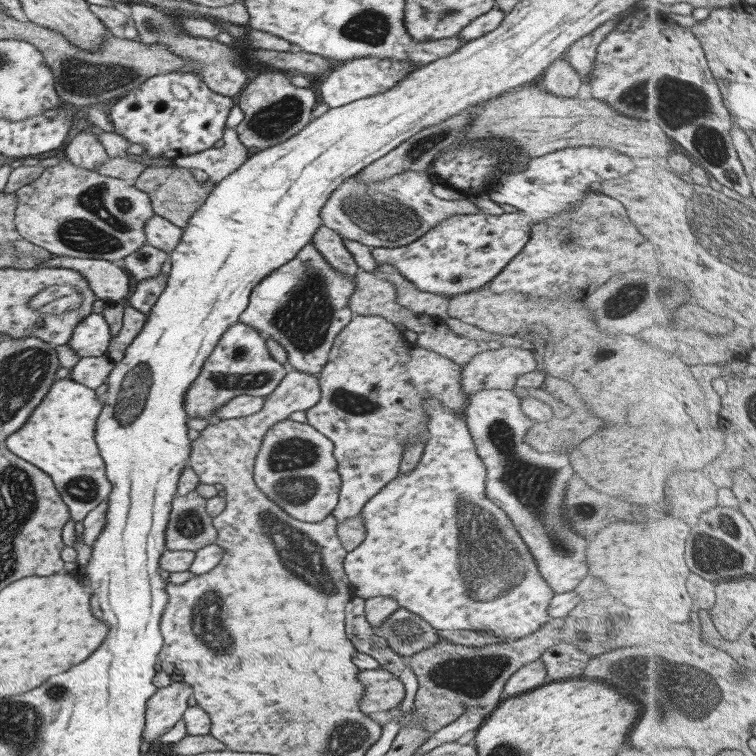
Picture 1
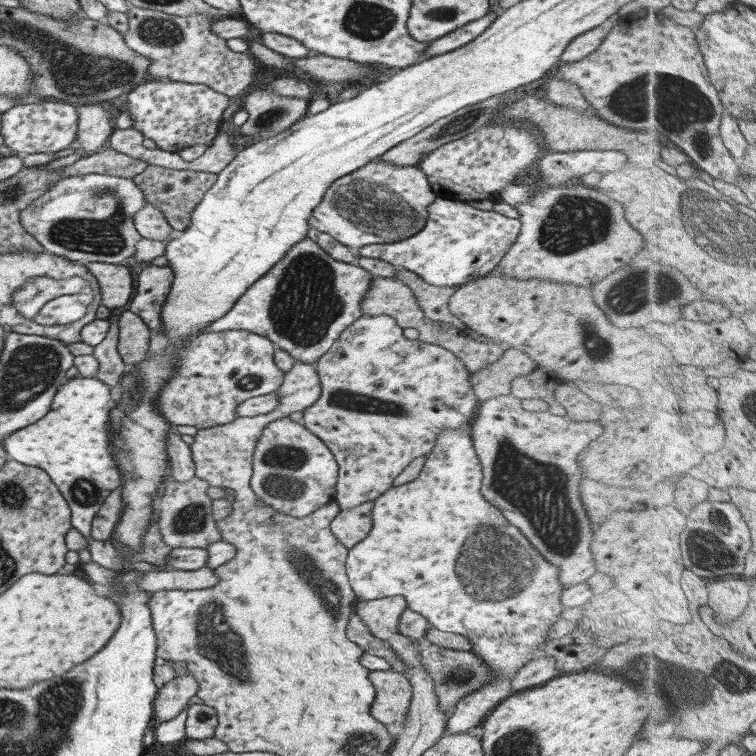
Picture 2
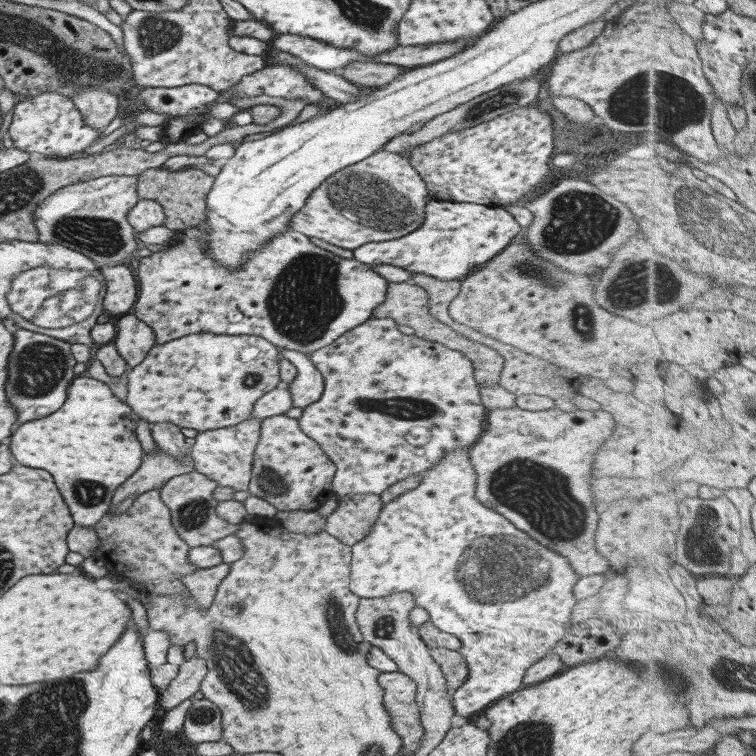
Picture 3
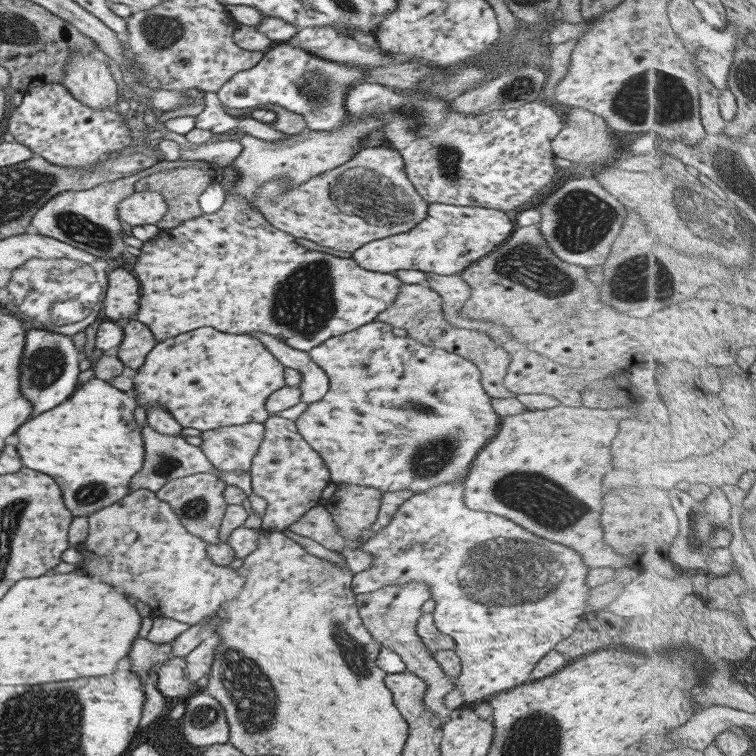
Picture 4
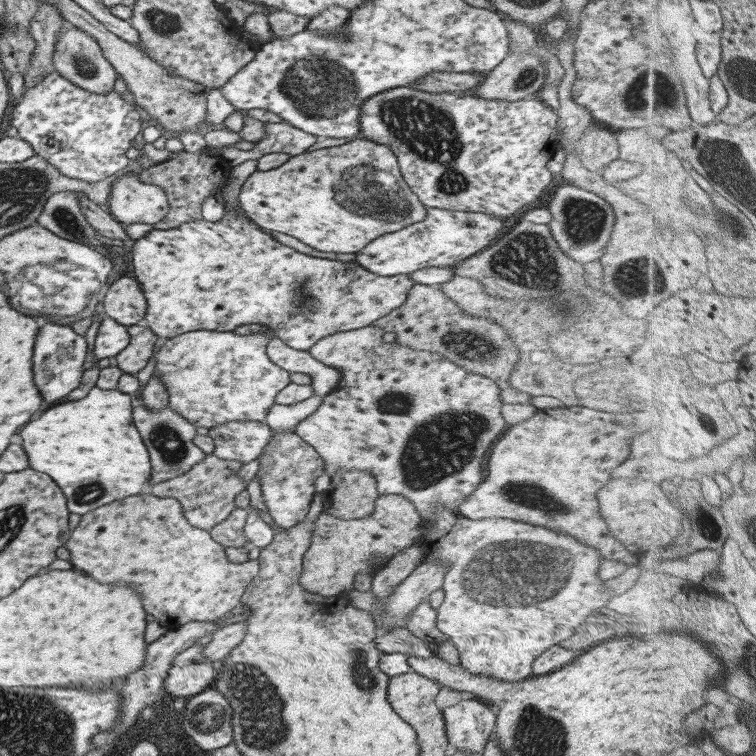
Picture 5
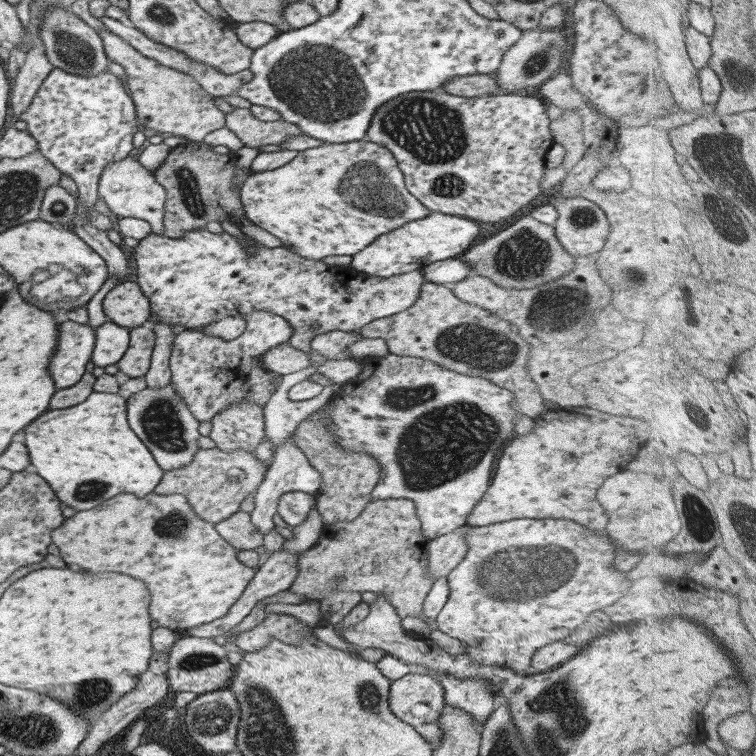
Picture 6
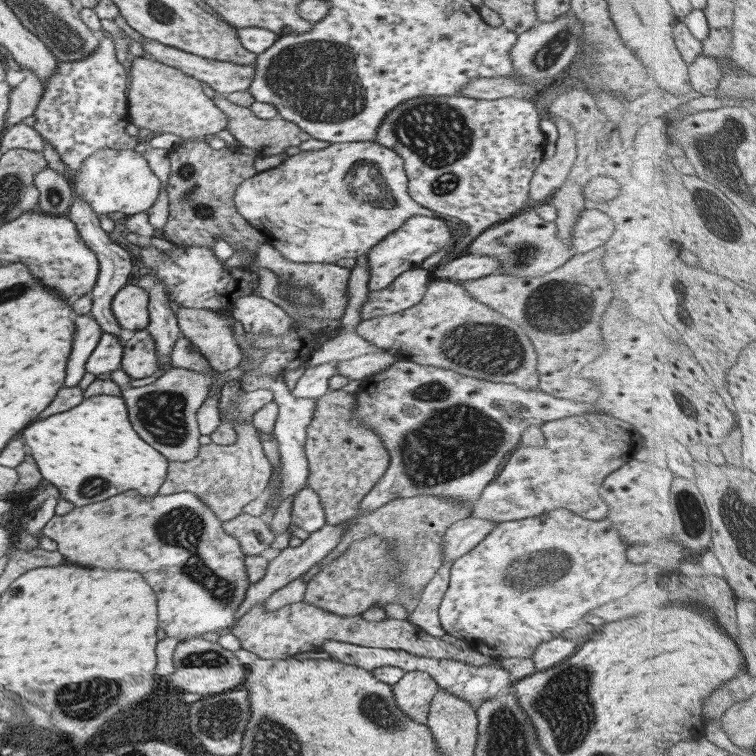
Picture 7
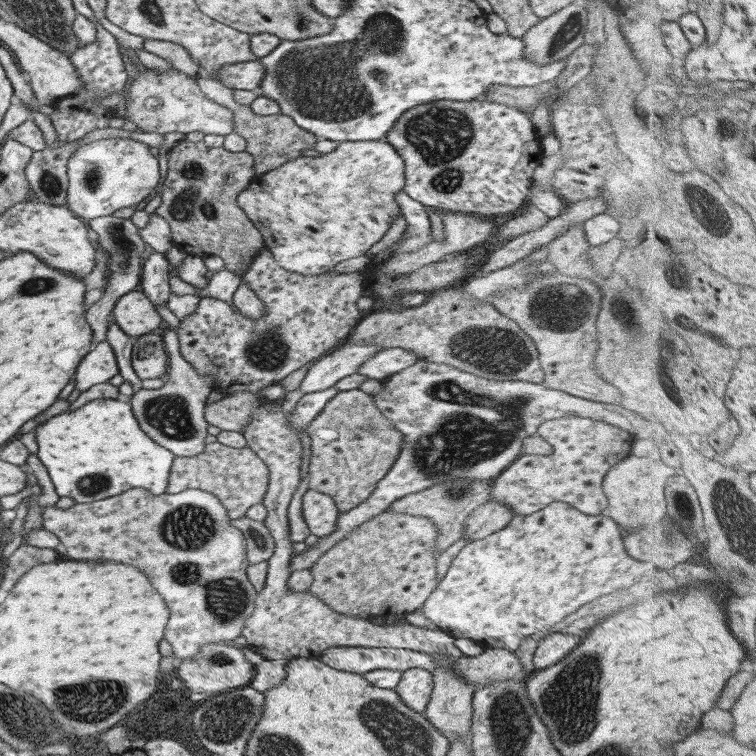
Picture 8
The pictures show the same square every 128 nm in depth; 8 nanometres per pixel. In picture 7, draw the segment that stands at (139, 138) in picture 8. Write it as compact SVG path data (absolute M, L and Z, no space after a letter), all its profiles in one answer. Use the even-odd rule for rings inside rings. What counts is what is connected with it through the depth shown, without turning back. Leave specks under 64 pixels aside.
M45 165L33 177L33 186L38 190L37 211L47 215L67 216L73 197L71 186L63 175Z

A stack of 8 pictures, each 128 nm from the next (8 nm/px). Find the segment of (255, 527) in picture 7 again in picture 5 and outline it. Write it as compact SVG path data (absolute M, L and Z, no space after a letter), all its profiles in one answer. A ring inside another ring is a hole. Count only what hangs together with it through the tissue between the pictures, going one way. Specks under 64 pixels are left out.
M233 508L233 510L213 528L208 530L211 538L226 548L246 547L243 526L246 521L248 510Z

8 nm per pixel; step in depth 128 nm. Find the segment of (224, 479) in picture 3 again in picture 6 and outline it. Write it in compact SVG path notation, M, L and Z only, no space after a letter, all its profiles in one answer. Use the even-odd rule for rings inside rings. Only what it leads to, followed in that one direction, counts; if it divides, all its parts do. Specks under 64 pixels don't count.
M240 400L213 415L208 437L221 451L245 449L253 452L266 436L263 427L262 406Z

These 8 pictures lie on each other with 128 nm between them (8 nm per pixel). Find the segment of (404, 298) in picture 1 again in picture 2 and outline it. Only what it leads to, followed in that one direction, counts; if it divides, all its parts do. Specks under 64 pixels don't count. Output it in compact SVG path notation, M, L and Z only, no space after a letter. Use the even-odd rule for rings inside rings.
M397 267L392 274L394 280L399 280L413 291L417 305L424 315L432 321L439 321L457 328L459 332L469 338L467 327L448 311L448 300L456 287L431 285L415 273Z

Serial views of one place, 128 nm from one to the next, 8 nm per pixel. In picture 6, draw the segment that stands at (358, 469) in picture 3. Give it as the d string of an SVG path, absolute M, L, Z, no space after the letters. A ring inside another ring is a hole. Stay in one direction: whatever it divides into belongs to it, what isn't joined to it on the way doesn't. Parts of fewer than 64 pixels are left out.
M329 331L319 333L310 341L310 351L321 354L326 359L353 359L347 357L346 347L353 341L362 338L357 331ZM388 353L383 357L372 357L361 359L363 369L356 378L341 383L339 390L335 392L333 400L328 401L324 406L326 410L327 420L325 420L325 427L329 429L329 433L333 433L337 445L341 445L343 449L349 451L361 451L377 460L380 466L380 478L377 484L372 488L370 500L385 500L385 499L407 499L415 503L415 515L421 523L421 533L425 535L427 542L443 533L449 532L466 522L467 514L475 502L483 496L487 485L492 478L494 463L499 454L500 448L513 435L513 420L517 413L514 406L513 392L503 389L489 380L483 378L459 375L458 373L440 368L434 363L428 362L419 358L412 358L407 356L396 356Z

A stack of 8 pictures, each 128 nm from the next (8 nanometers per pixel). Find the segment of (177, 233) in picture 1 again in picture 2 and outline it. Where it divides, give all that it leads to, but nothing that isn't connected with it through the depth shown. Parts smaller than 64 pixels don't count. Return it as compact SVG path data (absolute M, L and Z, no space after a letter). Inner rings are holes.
M147 202L133 213L133 226L139 236L146 239L155 239L169 242L172 238L172 228L167 224L163 213Z

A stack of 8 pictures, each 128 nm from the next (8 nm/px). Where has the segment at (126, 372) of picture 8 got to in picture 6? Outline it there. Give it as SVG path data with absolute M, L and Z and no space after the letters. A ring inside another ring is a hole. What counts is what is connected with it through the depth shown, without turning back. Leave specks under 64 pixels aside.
M55 68L43 79L39 90L35 92L31 104L17 116L17 120L24 120L26 132L37 141L37 151L43 155L61 173L73 179L77 186L77 201L73 201L74 216L72 220L72 231L78 236L93 252L103 258L107 266L106 278L121 280L127 274L127 258L117 245L107 239L105 231L98 230L89 223L87 212L93 209L97 196L97 187L101 169L111 161L119 161L127 156L133 148L133 135L140 129L139 122L135 116L135 108L130 97L123 89L123 82L119 76L114 76L105 69L103 73L89 77L73 75L63 69Z

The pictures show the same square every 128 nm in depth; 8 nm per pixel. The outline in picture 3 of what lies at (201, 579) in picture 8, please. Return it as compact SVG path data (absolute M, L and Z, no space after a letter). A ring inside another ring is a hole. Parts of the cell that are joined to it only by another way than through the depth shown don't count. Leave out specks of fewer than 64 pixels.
M153 488L135 497L127 510L111 515L105 513L93 525L98 538L97 555L114 560L118 569L113 570L128 582L137 582L149 594L167 596L189 596L187 587L181 583L181 576L193 574L197 566L187 561L189 545L179 539L171 525L169 510L159 496L159 488Z

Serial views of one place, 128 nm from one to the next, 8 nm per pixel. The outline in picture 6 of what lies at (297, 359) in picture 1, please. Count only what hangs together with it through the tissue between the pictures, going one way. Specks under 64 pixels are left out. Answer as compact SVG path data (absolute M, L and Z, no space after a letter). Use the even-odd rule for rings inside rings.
M206 229L189 230L181 238L167 238L164 234L150 232L139 240L133 247L133 262L136 283L150 304L150 320L165 321L171 326L179 324L184 330L199 330L199 327L227 316L248 315L255 310L269 311L283 317L291 327L289 346L306 354L310 351L310 341L319 333L355 331L372 320L409 308L417 300L420 285L426 281L421 270L377 278L355 272L348 266L327 266L319 260L301 258L285 246L267 248L245 237L253 247L252 253L246 253L241 243L226 232L213 234Z

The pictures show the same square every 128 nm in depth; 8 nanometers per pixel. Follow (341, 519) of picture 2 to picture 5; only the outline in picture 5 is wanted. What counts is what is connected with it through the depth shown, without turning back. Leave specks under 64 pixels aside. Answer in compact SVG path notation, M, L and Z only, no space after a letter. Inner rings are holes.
M359 470L334 472L323 492L320 510L338 519L360 519L373 511L377 496L371 474Z

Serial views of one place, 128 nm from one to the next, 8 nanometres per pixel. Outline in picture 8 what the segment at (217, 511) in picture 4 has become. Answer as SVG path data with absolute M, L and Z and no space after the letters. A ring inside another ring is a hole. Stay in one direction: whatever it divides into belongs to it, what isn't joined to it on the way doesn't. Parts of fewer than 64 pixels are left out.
M237 392L235 395L231 398L224 396L214 402L204 401L203 416L207 424L243 434L243 425L249 421L251 408L258 400L249 392ZM217 441L205 444L203 452L193 456L174 457L171 480L165 488L169 493L199 489L215 495L227 511L227 517L238 519L248 508L259 505L267 490L268 471L263 461L247 446L231 448Z

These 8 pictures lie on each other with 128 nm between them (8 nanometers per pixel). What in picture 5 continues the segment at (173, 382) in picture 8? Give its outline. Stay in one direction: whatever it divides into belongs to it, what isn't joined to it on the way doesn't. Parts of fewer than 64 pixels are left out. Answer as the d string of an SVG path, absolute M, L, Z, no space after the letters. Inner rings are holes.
M134 401L131 418L133 418L133 426L135 426L148 452L151 468L151 480L147 483L148 486L184 474L191 469L193 464L205 457L205 453L193 445L191 441L196 434L196 426L193 426L187 419L183 419L181 415L176 414L168 407L150 412L142 405L141 401Z

